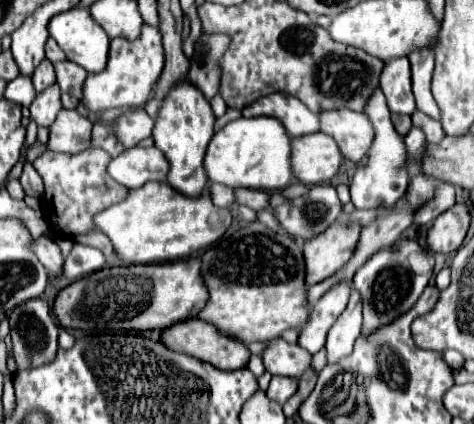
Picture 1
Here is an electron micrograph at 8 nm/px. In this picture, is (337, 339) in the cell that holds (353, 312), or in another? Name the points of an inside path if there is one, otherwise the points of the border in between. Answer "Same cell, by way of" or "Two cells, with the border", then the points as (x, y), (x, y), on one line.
Same cell, by way of (334, 337)

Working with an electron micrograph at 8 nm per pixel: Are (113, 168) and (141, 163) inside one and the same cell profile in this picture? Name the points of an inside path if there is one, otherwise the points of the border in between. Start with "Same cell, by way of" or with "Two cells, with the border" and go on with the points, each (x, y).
Same cell, by way of (137, 160)

